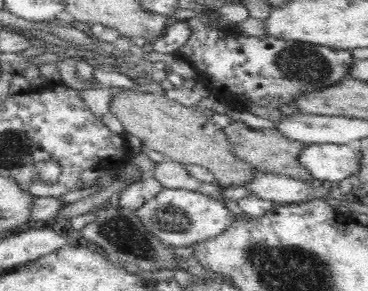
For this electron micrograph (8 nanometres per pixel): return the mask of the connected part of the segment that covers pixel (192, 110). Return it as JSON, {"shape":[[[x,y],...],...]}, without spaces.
{"shape":[[[131,89],[113,97],[110,111],[117,116],[126,131],[138,137],[142,144],[160,152],[167,160],[172,159],[180,164],[192,164],[207,169],[219,187],[249,188],[258,179],[258,169],[235,153],[225,130],[195,106],[182,105],[166,95]]]}

